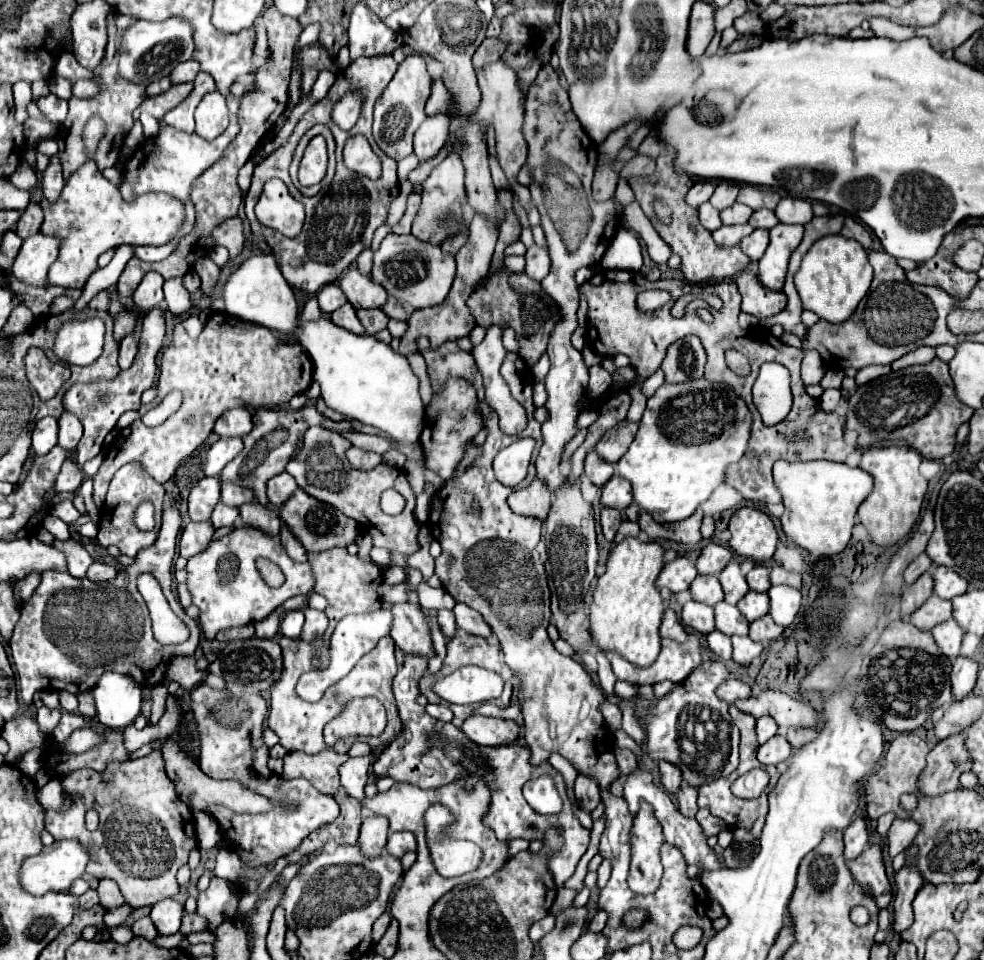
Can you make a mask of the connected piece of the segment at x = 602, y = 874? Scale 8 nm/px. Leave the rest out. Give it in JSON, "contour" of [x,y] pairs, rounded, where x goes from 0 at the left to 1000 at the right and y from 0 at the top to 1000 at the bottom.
{"contour":[[[614,895],[614,897],[611,899],[607,906],[608,910],[607,924],[609,926],[613,926],[616,923],[621,911],[621,906],[622,906],[621,897],[618,895]]]}

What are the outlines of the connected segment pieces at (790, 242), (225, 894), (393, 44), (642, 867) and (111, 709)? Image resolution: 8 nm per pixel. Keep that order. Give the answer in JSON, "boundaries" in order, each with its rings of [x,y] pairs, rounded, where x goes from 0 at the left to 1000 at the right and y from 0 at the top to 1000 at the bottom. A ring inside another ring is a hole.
{"boundaries":[[[[791,233],[783,240],[783,256],[770,273],[770,290],[783,302],[793,302],[797,298],[797,288],[801,281],[801,271],[807,258],[813,254],[817,235]]],[[[222,913],[215,915],[211,927],[201,933],[201,950],[207,950],[211,956],[211,969],[217,969],[228,958],[234,958],[238,954],[242,935],[242,929],[234,925],[232,917],[226,917]]],[[[364,2],[358,10],[354,29],[356,64],[360,65],[366,58],[396,56],[404,48],[411,48],[411,42],[400,38],[370,2]]],[[[652,842],[644,852],[644,860],[640,867],[642,879],[642,898],[640,898],[640,913],[638,923],[648,931],[663,931],[671,923],[673,915],[673,898],[671,898],[671,883],[675,879],[675,869],[661,850],[661,842]]],[[[106,700],[93,723],[100,752],[108,758],[128,758],[142,744],[142,715],[130,702]]]]}

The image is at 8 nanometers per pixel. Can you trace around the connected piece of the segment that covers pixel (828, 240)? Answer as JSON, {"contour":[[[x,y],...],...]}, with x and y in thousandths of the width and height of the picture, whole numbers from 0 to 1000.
{"contour":[[[856,244],[835,246],[815,269],[815,277],[807,285],[809,302],[815,310],[817,323],[829,325],[839,335],[858,335],[866,329],[872,315],[880,308],[886,294],[886,279],[882,273],[882,263],[870,252]]]}

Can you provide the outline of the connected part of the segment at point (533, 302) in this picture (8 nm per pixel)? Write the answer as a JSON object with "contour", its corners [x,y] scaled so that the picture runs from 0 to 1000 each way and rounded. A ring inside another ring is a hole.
{"contour":[[[512,275],[496,283],[496,288],[486,296],[486,300],[480,302],[474,317],[480,323],[484,338],[494,343],[500,339],[522,342],[528,354],[528,371],[537,377],[537,381],[545,379],[547,373],[555,367],[559,348],[563,340],[571,333],[567,317],[551,302],[549,294],[535,288],[535,283],[524,285],[516,281]]]}

